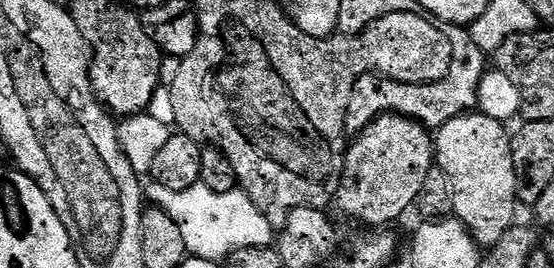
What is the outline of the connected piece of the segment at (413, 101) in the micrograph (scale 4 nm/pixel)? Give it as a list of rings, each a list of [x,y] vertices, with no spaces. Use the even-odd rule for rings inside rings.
[[[436,21],[436,25],[451,43],[453,60],[447,75],[439,82],[431,84],[403,84],[378,74],[359,77],[346,113],[346,132],[350,136],[355,137],[360,131],[367,129],[367,125],[371,125],[371,121],[381,115],[406,115],[408,119],[422,123],[427,129],[436,129],[455,117],[478,110],[479,85],[487,72],[486,52],[481,51],[475,41],[471,41],[466,28],[453,27],[447,21]]]

